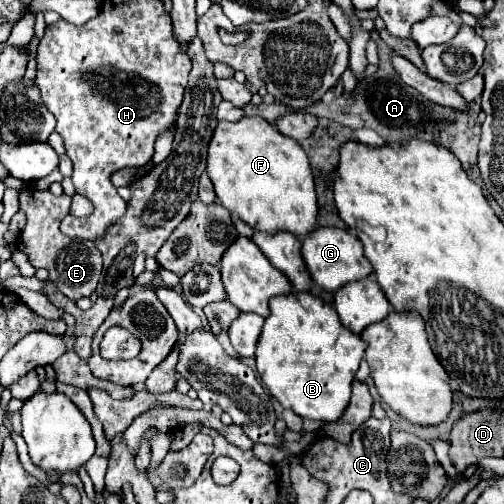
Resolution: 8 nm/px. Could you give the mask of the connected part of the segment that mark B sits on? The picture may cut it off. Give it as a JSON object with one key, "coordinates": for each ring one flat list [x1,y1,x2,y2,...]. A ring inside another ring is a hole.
{"coordinates":[[292,292,270,300,270,316,266,318,262,336,256,346,256,368,270,396,274,396,284,408,290,408,300,418,334,422,344,414,350,402,352,380,356,376,364,350,366,342,360,336,354,336,354,332,350,332,348,328,342,328,342,324,338,324,338,314,330,304,310,292]]}

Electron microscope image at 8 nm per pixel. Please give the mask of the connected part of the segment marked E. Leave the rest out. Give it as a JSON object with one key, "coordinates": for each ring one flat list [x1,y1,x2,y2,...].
{"coordinates":[[26,188,20,192,20,210,26,214,26,226,16,240,16,248,28,256,34,268,50,270,50,280,64,296,70,300,90,298,102,274,102,256,92,242,70,240,60,232,60,222,70,212,70,196,54,196,50,190]]}

